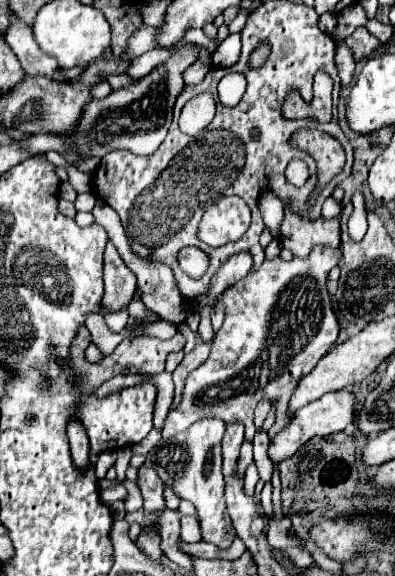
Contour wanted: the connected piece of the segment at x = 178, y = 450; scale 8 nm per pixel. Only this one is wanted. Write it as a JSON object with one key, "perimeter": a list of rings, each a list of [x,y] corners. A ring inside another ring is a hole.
{"perimeter":[[[201,419],[195,421],[187,431],[173,437],[169,443],[159,445],[157,457],[149,453],[149,465],[159,473],[165,485],[171,485],[181,499],[191,501],[197,507],[197,517],[201,523],[201,535],[205,541],[215,543],[221,549],[229,549],[237,533],[233,533],[233,523],[225,509],[225,479],[221,473],[221,439],[227,425],[221,419]]]}

